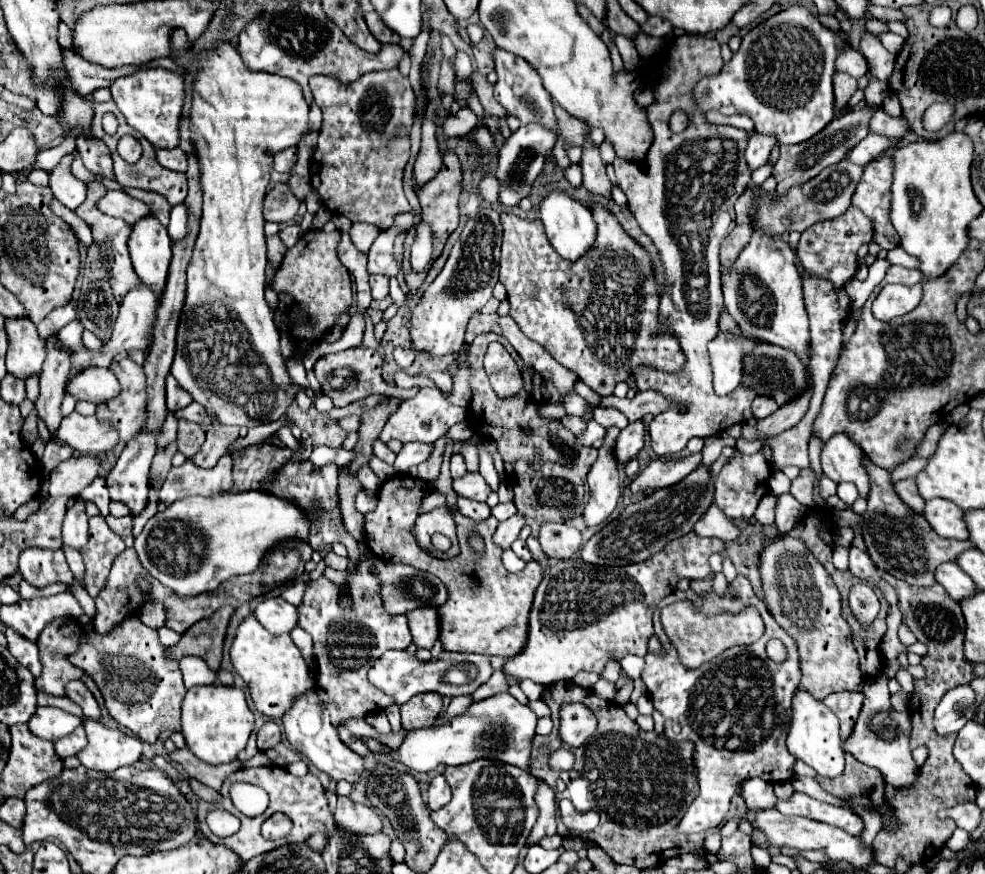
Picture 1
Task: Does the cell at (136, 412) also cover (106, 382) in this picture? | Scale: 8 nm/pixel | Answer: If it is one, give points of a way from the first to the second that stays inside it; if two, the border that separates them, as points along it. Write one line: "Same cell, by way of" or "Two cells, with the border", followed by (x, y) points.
Two cells, with the border (96, 405), (108, 402), (111, 398), (117, 396), (118, 391), (121, 391), (117, 377), (108, 368)

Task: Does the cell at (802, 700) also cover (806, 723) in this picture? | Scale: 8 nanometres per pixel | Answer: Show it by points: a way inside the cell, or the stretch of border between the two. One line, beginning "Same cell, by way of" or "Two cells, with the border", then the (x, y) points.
Same cell, by way of (812, 721)

